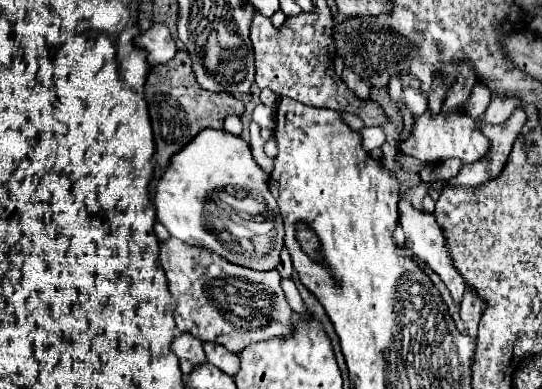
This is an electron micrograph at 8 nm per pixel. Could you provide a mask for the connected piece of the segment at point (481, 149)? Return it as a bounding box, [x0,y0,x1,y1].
[399,109,489,163]

